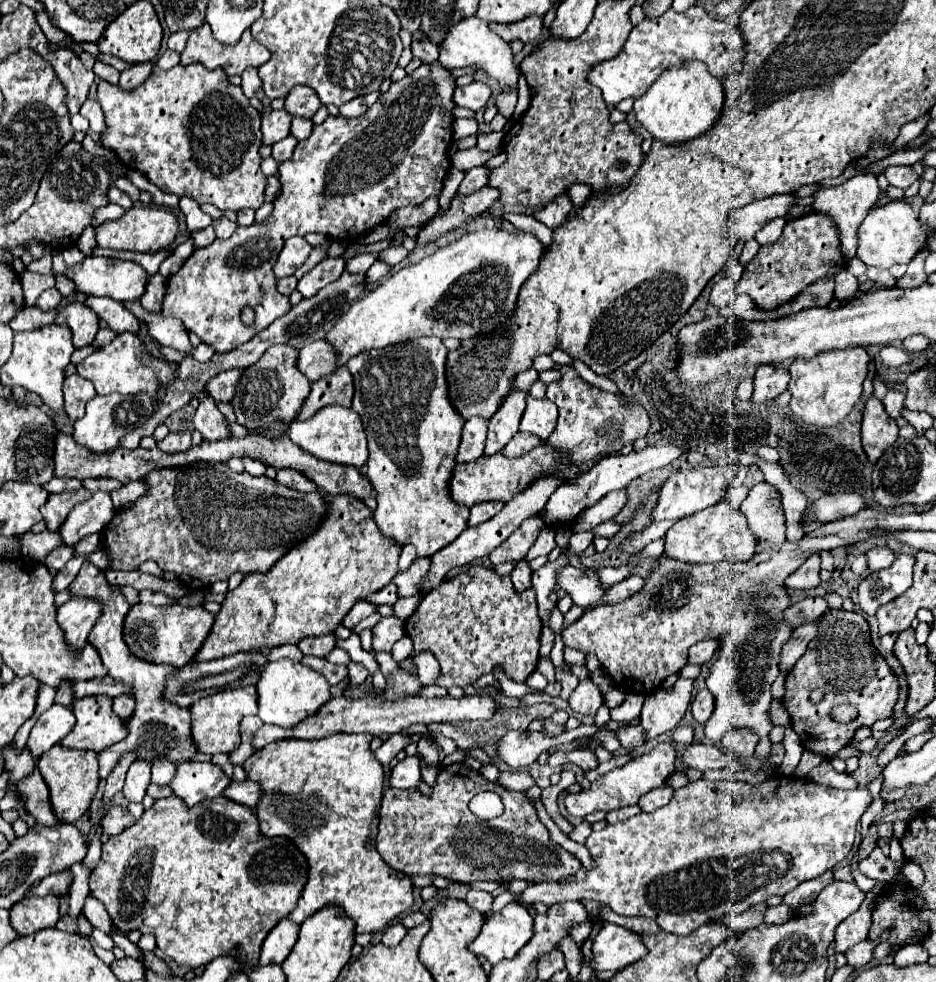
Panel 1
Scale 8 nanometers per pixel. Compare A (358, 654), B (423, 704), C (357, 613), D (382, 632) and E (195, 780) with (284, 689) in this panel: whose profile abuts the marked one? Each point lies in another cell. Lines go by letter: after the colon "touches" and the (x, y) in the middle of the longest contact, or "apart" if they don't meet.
A: apart
B: touches (301, 722)
C: apart
D: apart
E: apart

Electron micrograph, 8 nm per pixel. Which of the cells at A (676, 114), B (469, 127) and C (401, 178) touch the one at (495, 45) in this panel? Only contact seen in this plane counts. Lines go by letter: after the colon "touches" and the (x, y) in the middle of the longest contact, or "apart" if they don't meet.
A: apart
B: apart
C: touches (443, 66)

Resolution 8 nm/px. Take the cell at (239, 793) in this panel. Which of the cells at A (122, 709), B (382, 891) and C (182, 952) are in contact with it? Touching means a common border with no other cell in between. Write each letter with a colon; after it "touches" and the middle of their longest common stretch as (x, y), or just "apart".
A: apart
B: touches (259, 789)
C: touches (238, 802)

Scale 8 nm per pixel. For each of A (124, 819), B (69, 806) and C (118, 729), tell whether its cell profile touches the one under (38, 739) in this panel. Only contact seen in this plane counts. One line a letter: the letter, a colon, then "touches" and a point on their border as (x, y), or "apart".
A: apart
B: touches (47, 750)
C: touches (72, 727)

